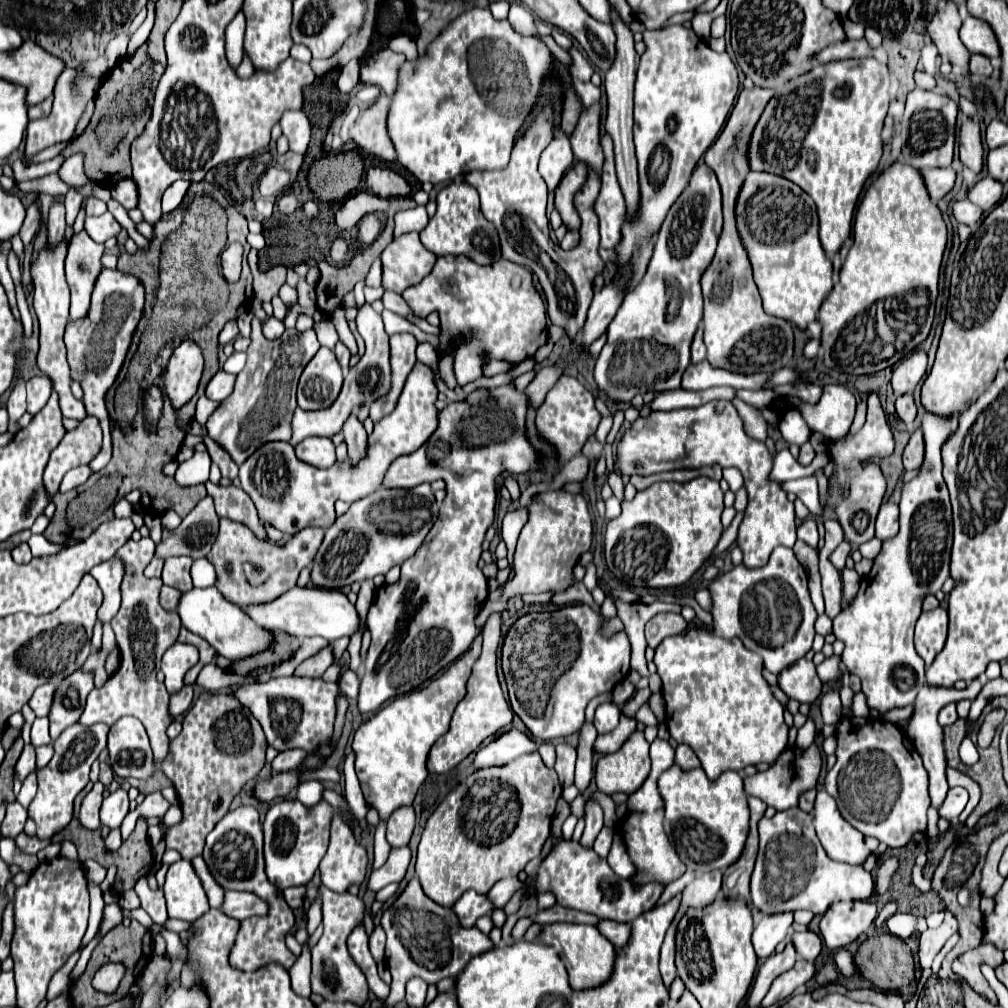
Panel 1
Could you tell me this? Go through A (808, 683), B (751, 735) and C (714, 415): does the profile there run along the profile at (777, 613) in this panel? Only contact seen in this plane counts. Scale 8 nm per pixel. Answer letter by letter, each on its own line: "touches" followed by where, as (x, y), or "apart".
A: touches (790, 664)
B: touches (741, 642)
C: touches (768, 558)

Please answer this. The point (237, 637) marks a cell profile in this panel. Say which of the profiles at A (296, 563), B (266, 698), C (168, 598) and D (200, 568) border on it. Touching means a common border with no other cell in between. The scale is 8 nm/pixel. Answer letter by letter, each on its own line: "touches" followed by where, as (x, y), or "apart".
A: touches (226, 599)
B: apart
C: touches (177, 601)
D: touches (202, 587)

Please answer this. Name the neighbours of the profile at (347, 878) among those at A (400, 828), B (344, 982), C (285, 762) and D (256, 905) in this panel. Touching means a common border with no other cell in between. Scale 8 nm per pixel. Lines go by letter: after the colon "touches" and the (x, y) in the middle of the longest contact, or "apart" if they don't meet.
A: apart
B: touches (333, 891)
C: apart
D: apart

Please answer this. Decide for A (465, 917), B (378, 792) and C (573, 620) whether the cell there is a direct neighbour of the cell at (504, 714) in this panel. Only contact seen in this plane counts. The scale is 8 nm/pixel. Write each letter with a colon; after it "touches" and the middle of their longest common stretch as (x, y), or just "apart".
A: apart
B: touches (457, 703)
C: touches (510, 706)

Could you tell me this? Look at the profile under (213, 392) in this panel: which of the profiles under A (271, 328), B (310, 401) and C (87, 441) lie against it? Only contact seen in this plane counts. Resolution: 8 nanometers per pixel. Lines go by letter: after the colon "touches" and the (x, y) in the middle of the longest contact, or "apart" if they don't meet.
A: apart
B: apart
C: apart

